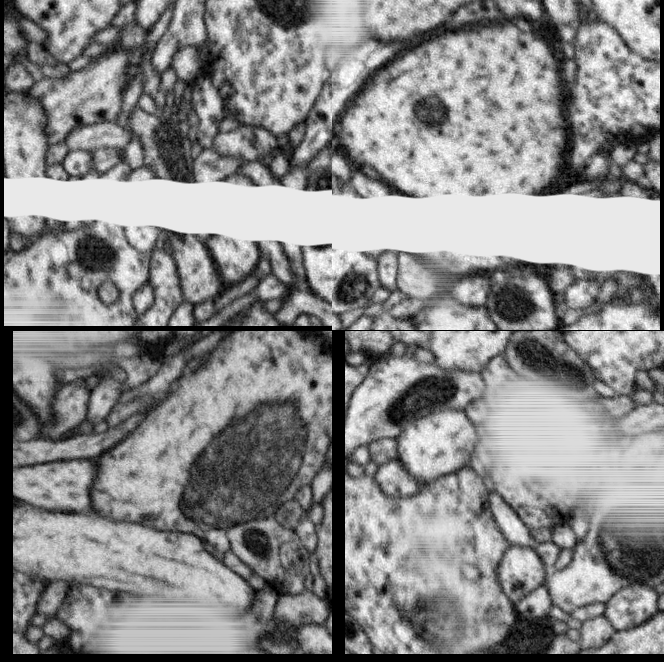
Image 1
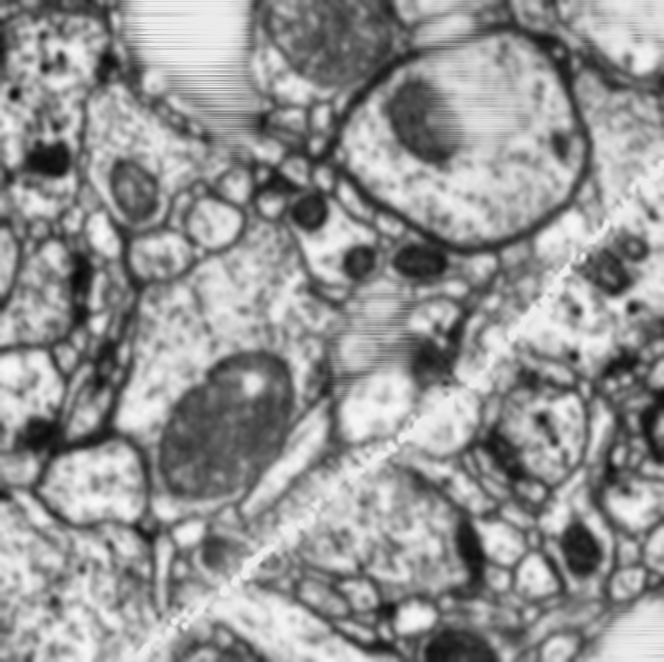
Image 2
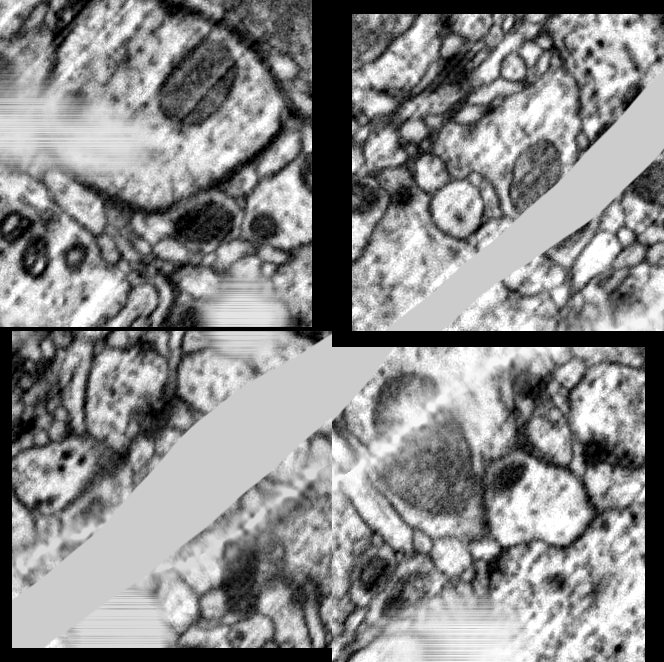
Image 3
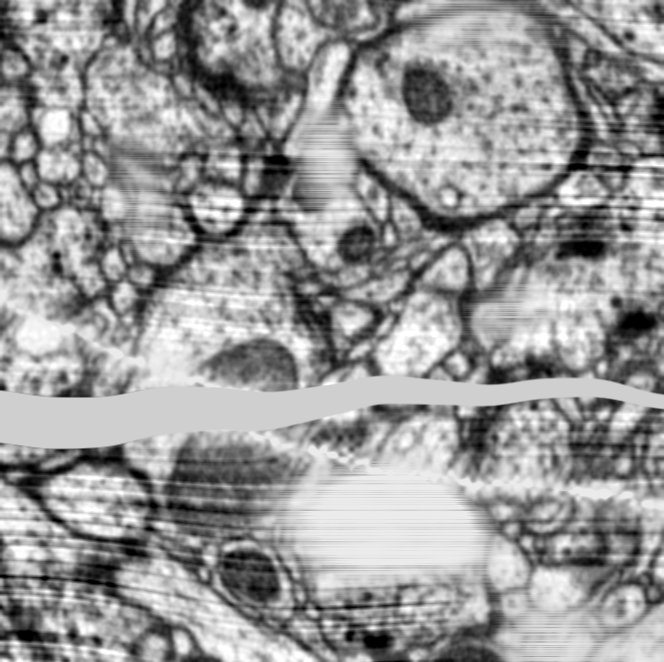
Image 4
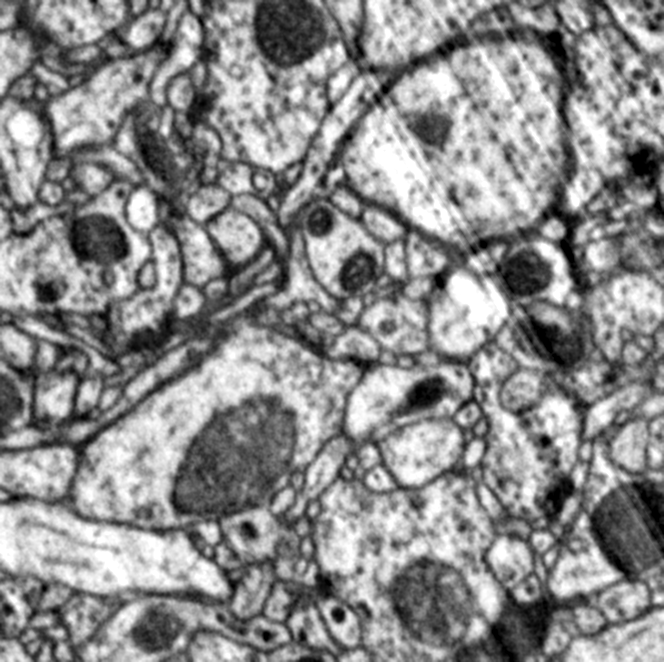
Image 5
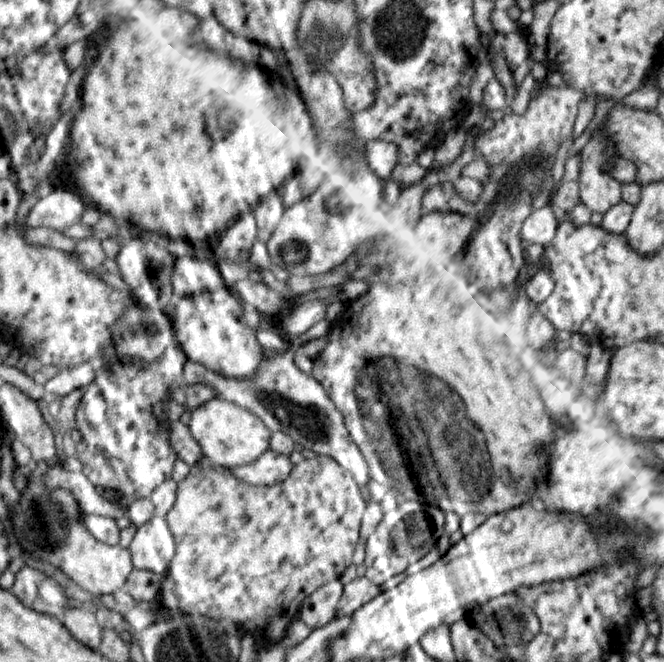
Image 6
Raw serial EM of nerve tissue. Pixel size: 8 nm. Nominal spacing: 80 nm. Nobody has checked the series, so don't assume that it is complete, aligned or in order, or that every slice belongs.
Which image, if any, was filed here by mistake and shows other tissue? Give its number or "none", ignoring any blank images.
none

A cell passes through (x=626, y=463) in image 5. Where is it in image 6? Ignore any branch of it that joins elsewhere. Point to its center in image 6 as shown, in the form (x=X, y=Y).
(x=21, y=413)

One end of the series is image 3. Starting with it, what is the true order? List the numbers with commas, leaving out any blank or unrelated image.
3, 2, 4, 6, 1, 5

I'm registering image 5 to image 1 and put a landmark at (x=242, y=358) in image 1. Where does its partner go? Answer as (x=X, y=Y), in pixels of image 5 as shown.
(x=232, y=339)

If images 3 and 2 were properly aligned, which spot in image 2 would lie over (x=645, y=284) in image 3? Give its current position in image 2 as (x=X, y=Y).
(x=49, y=267)

